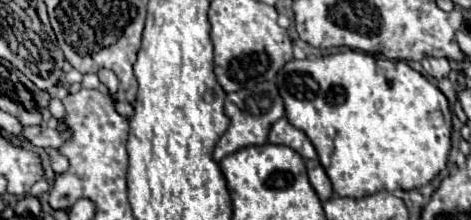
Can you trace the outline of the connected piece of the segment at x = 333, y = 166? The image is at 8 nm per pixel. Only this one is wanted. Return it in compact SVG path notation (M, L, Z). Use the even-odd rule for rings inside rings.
M353 49L319 59L293 59L277 73L277 87L285 101L287 119L311 139L333 183L333 191L341 197L359 199L381 189L419 189L447 165L453 129L449 101L435 83L411 69L405 61Z

